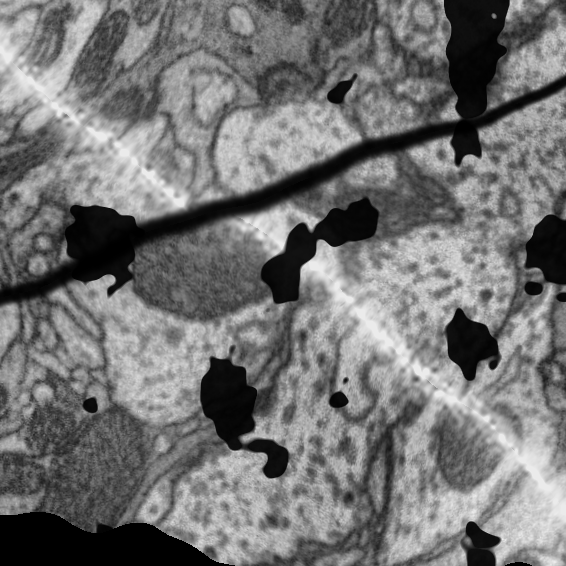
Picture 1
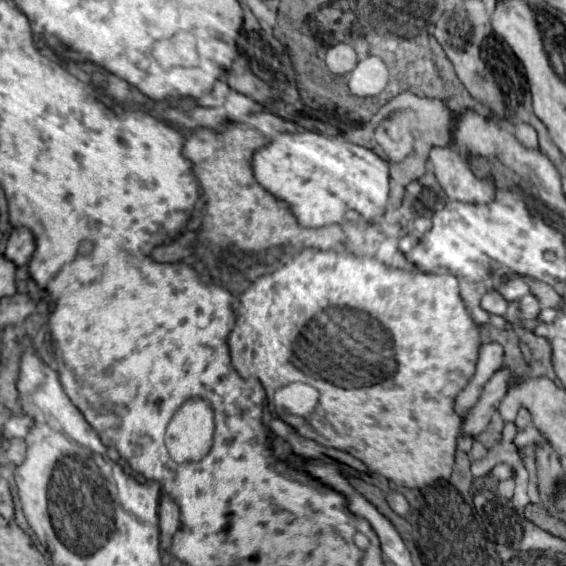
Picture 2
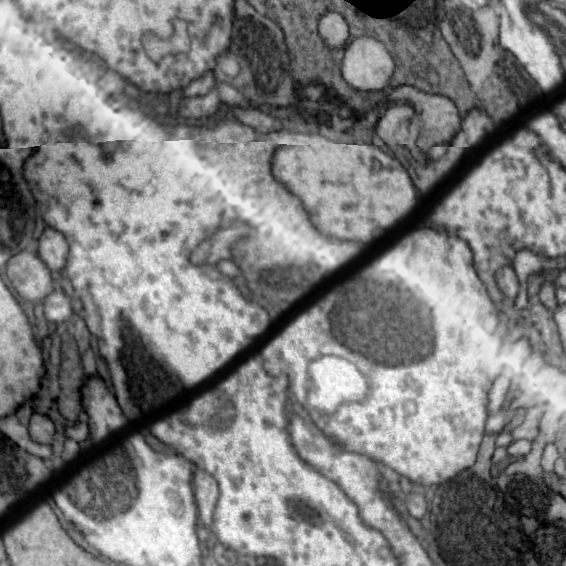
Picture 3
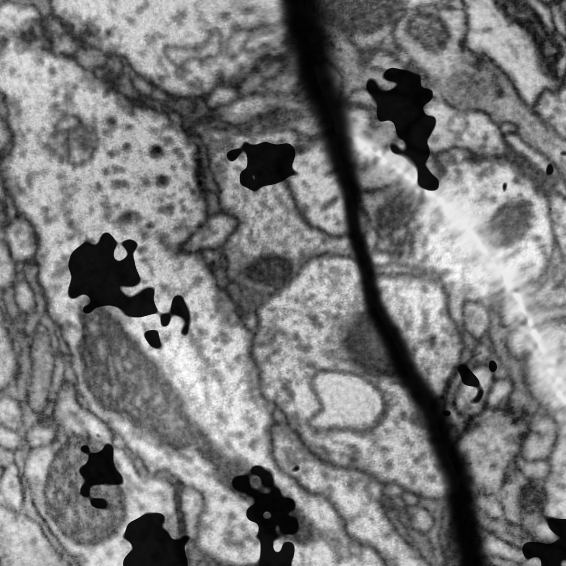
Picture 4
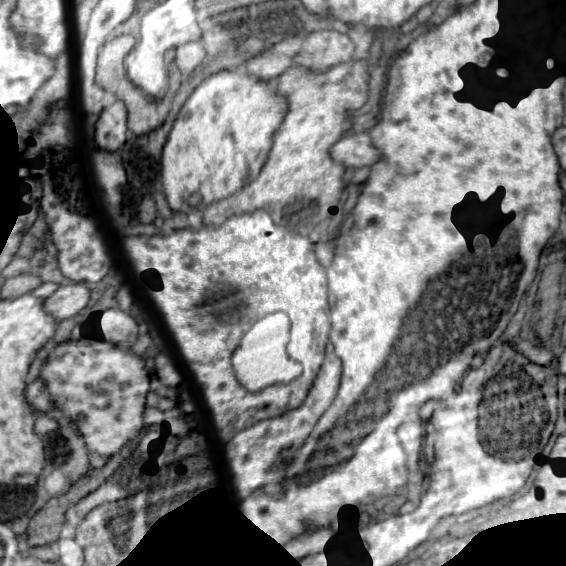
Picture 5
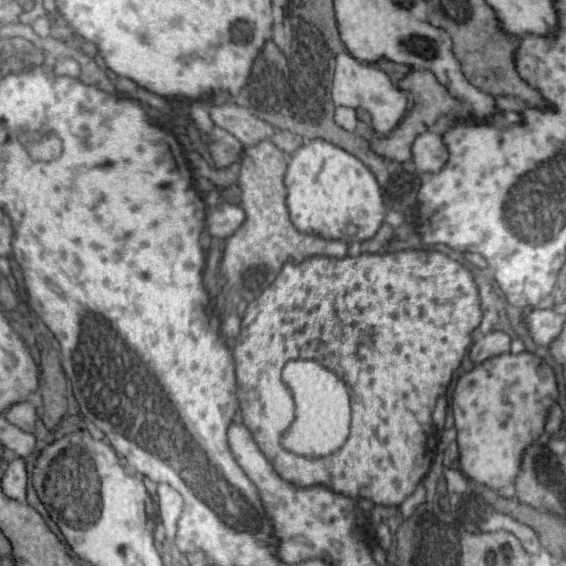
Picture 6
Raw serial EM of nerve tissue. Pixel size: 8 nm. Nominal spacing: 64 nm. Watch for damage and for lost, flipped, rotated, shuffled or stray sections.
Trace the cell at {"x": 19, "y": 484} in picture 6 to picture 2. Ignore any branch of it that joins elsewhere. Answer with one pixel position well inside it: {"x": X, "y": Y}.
{"x": 2, "y": 500}

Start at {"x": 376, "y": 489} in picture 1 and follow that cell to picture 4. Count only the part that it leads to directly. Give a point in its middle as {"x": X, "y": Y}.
{"x": 191, "y": 503}

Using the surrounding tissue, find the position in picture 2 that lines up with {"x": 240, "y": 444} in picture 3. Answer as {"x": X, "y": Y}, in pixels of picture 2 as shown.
{"x": 205, "y": 461}

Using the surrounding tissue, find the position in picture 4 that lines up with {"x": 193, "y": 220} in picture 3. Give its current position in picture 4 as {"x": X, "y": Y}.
{"x": 174, "y": 217}

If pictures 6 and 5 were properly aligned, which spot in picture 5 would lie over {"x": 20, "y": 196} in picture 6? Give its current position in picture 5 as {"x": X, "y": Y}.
{"x": 531, "y": 116}

